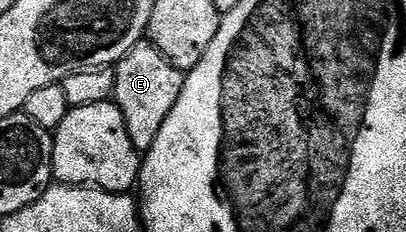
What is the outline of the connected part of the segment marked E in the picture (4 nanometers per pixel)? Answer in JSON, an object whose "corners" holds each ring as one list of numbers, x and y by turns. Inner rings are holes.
{"corners":[[147,39,133,47,123,59,116,62,114,68,116,70,114,103,122,111,130,143,134,143,136,150,143,155,150,147,154,147,154,139,158,139,158,131,162,131,166,115,174,111,178,95,182,95,185,74,175,69]]}

